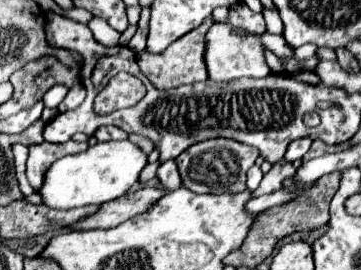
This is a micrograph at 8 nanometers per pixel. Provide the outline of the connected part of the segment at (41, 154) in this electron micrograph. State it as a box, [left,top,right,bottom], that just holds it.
[27,140,87,191]

